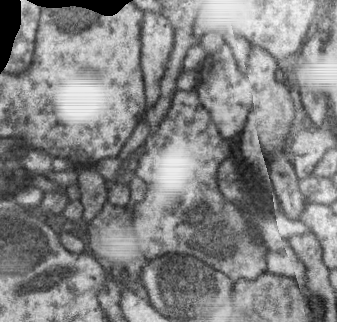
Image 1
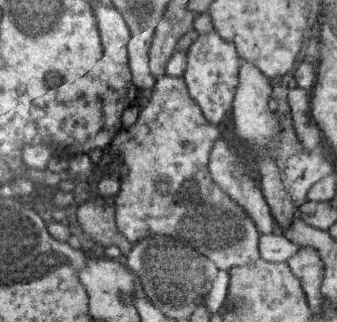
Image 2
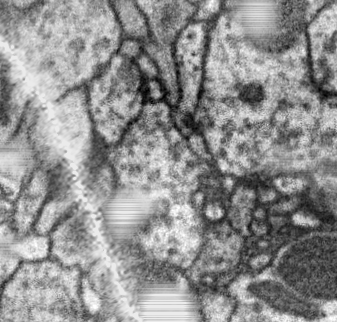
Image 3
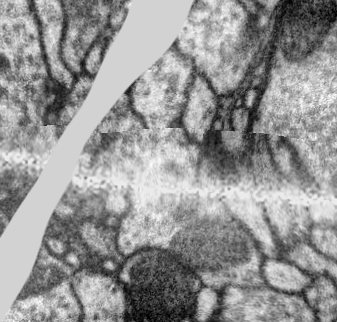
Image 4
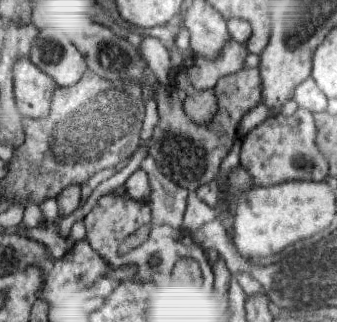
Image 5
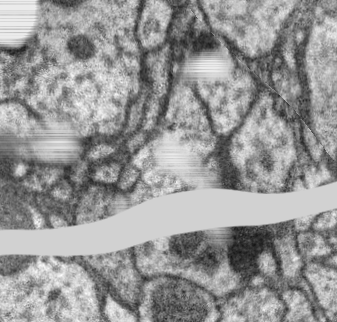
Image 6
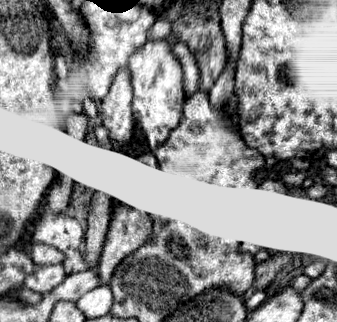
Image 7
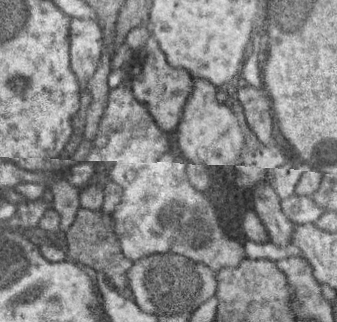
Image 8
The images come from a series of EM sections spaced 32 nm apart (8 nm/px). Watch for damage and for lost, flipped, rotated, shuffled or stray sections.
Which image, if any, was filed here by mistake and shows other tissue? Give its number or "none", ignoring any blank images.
5

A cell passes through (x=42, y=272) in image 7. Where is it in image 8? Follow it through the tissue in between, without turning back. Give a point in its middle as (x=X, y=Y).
(x=301, y=210)

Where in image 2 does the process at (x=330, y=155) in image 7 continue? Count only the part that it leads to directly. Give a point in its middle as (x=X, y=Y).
(x=36, y=157)

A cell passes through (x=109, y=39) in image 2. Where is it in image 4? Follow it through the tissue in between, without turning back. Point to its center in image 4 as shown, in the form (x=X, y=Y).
(x=52, y=16)

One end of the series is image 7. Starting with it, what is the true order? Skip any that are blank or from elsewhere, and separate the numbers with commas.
7, 4, 2, 3, 1, 8, 6

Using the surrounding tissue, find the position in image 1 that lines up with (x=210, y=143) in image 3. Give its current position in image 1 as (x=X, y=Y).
(x=129, y=129)

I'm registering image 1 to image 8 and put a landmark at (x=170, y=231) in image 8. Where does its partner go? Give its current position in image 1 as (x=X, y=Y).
(x=191, y=235)

